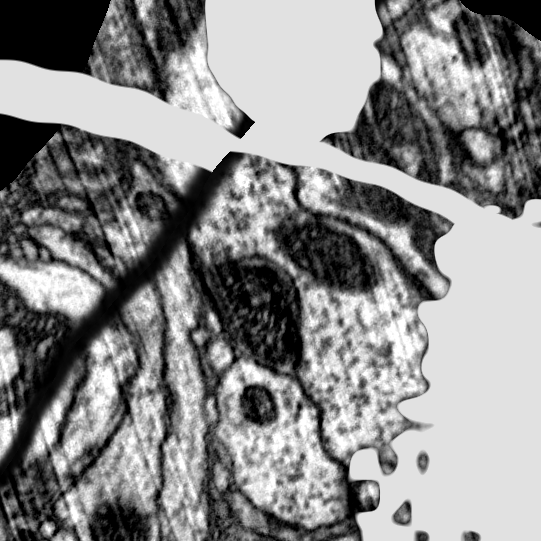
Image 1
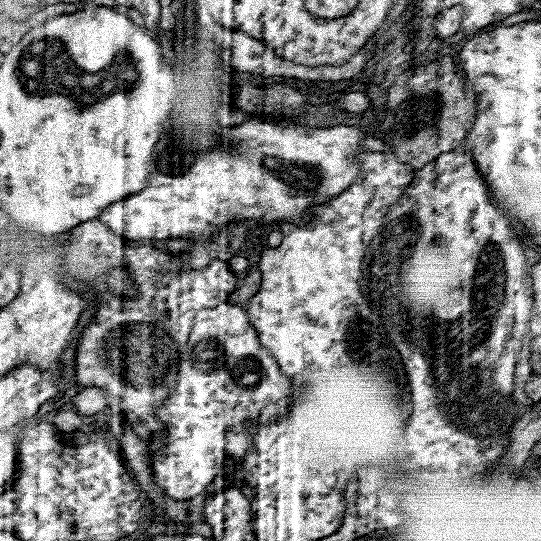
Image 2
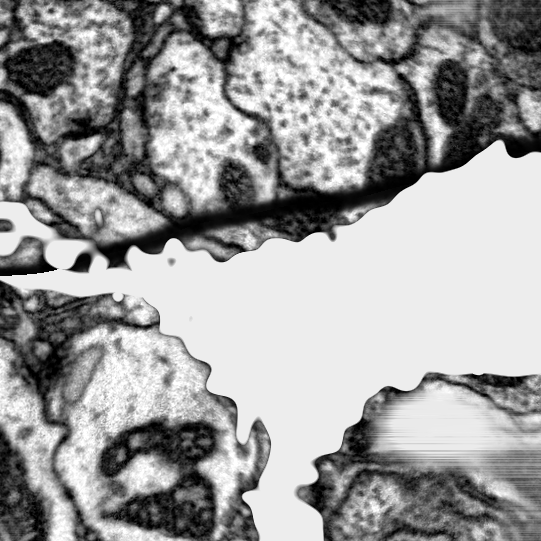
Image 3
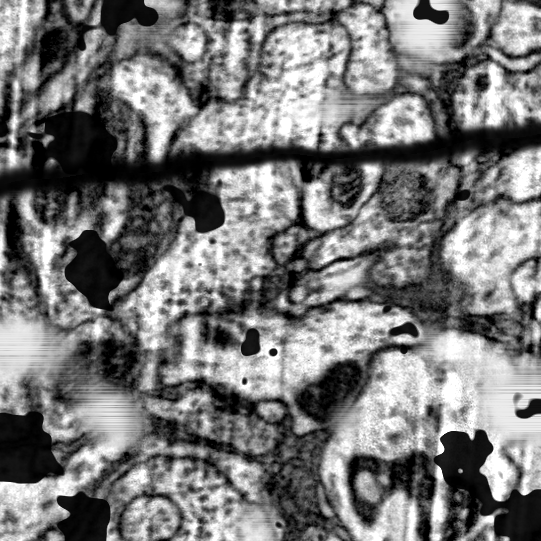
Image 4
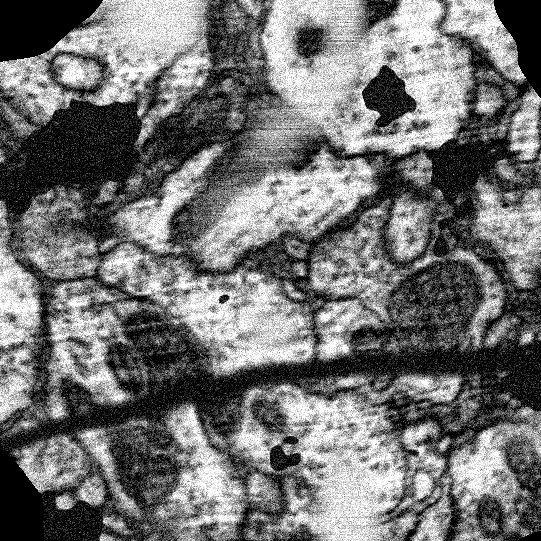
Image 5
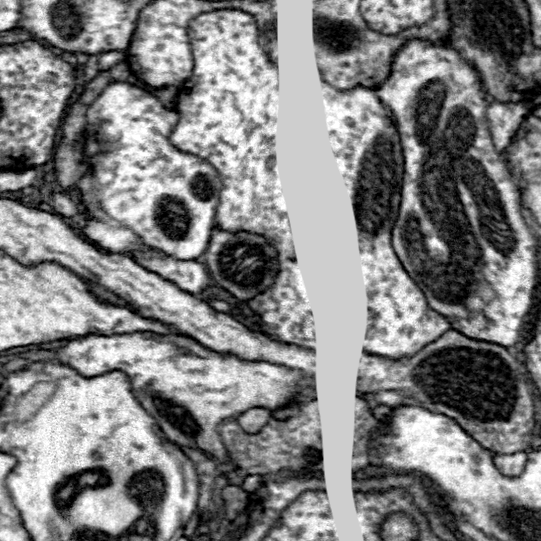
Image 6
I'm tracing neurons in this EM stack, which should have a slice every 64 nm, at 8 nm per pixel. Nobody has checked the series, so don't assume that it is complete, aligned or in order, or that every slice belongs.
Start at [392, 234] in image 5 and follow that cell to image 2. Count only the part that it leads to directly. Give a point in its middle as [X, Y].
[118, 283]

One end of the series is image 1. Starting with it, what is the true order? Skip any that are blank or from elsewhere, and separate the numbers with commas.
1, 3, 6, 4, 2, 5

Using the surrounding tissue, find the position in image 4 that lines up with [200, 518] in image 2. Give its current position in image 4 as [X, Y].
[396, 66]

